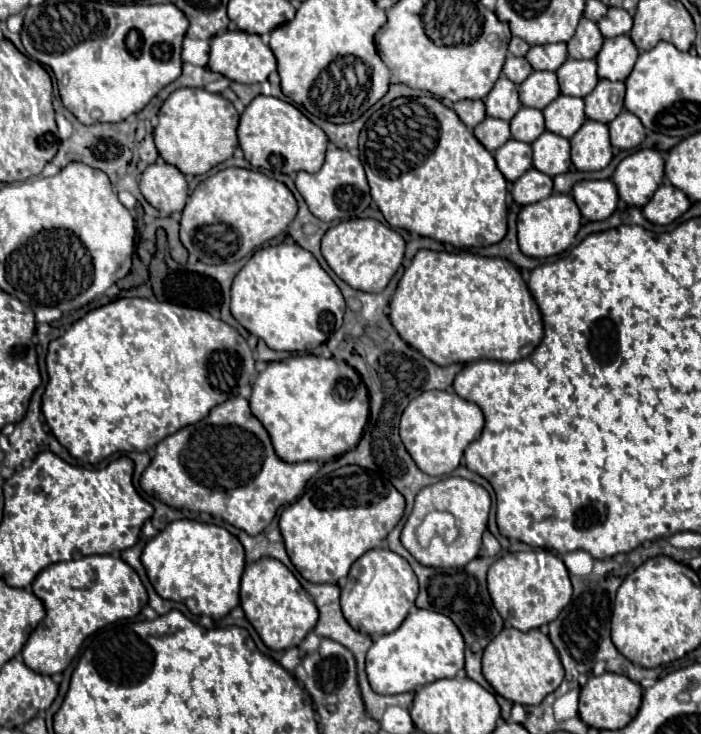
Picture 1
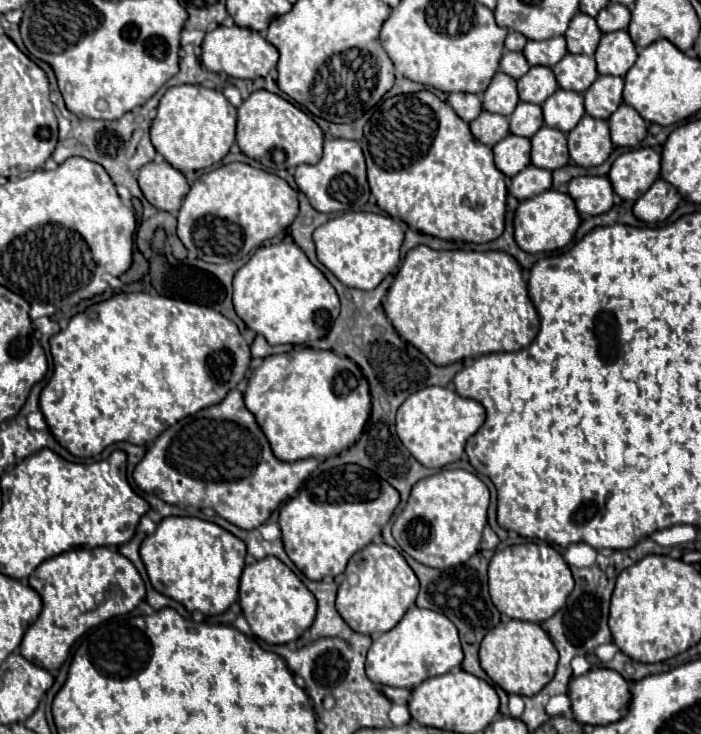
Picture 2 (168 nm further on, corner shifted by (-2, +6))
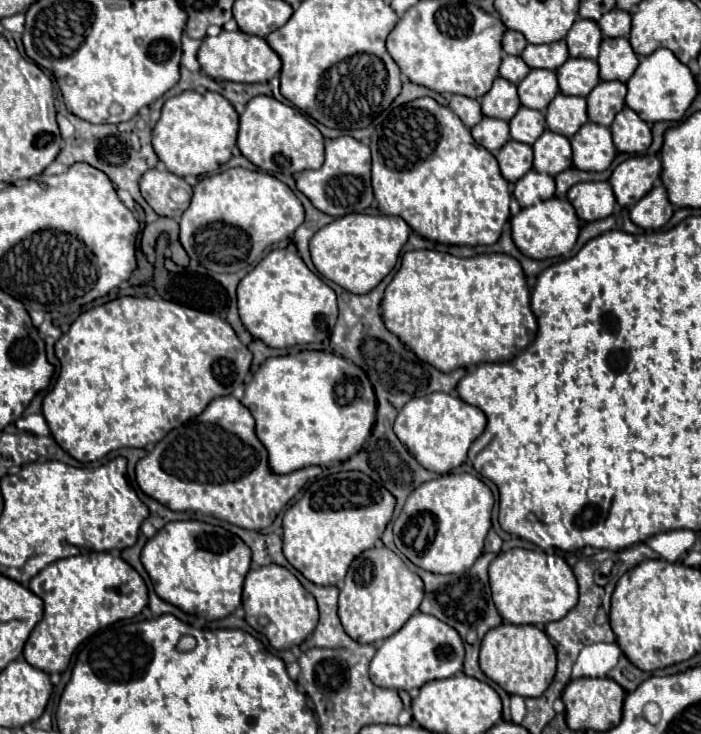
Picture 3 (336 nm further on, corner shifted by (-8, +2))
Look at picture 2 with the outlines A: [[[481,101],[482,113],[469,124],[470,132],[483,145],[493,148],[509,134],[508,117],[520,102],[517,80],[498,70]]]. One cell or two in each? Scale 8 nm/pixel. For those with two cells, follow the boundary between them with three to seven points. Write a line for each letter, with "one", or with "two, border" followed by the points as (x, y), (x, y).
A: two, border (483, 110), (503, 114), (507, 118)

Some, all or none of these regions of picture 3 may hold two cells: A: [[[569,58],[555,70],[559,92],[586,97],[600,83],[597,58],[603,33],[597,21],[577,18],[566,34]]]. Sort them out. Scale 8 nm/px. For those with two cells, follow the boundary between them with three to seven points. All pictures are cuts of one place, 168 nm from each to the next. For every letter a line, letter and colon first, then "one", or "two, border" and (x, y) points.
A: two, border (569, 57), (582, 56), (596, 60)

